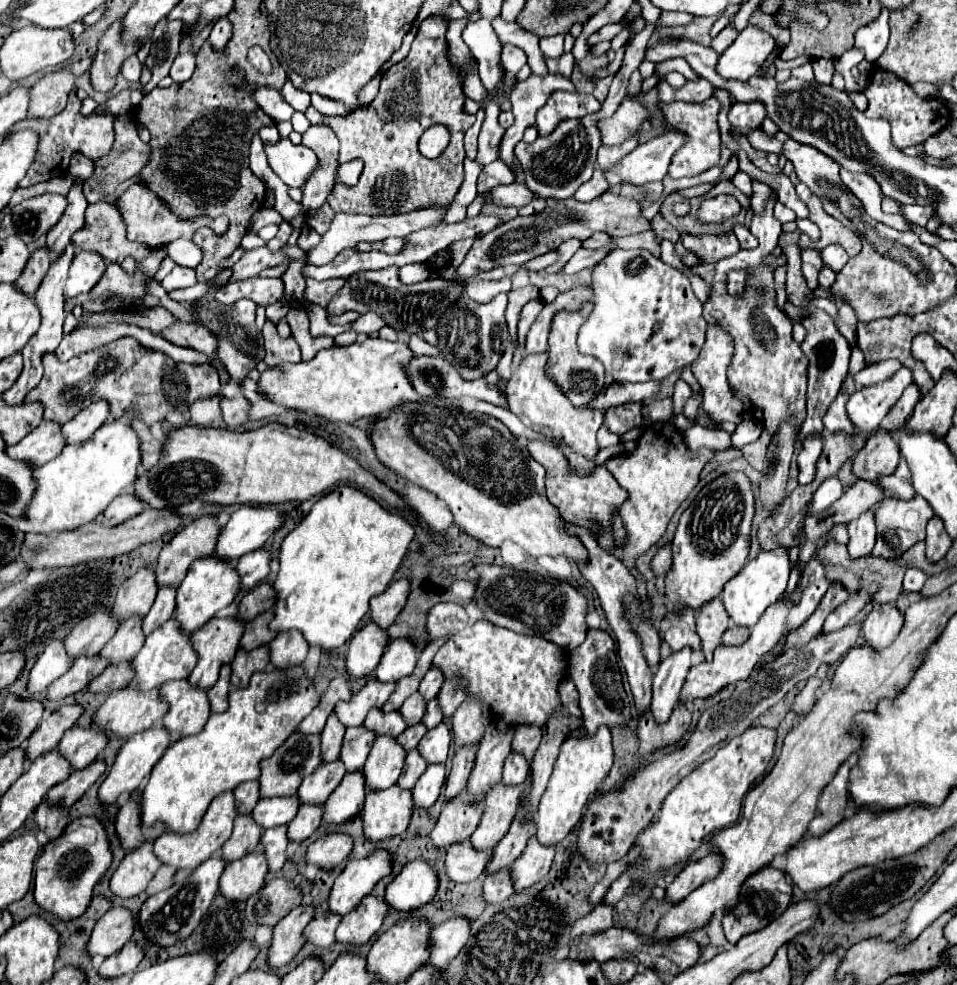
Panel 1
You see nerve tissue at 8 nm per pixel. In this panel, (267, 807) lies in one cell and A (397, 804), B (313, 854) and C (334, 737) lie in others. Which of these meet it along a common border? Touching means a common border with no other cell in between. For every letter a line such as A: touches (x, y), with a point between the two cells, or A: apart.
A: apart
B: apart
C: apart

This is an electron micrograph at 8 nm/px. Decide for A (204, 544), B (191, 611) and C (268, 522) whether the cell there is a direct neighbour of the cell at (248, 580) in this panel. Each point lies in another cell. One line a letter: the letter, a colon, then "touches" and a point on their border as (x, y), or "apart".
A: apart
B: touches (239, 574)
C: touches (249, 552)

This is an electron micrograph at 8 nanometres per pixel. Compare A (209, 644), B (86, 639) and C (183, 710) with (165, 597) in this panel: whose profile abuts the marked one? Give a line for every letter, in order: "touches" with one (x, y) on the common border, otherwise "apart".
A: apart
B: apart
C: apart

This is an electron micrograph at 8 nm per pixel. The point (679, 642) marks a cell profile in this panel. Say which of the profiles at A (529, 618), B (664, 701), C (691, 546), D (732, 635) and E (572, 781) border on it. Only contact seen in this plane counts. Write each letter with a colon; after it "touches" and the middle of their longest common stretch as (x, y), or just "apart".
A: apart
B: touches (683, 648)
C: touches (681, 611)
D: apart
E: apart

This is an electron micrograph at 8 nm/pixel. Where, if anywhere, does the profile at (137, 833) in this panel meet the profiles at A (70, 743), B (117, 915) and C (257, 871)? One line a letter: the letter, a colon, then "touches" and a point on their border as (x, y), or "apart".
A: apart
B: apart
C: apart

